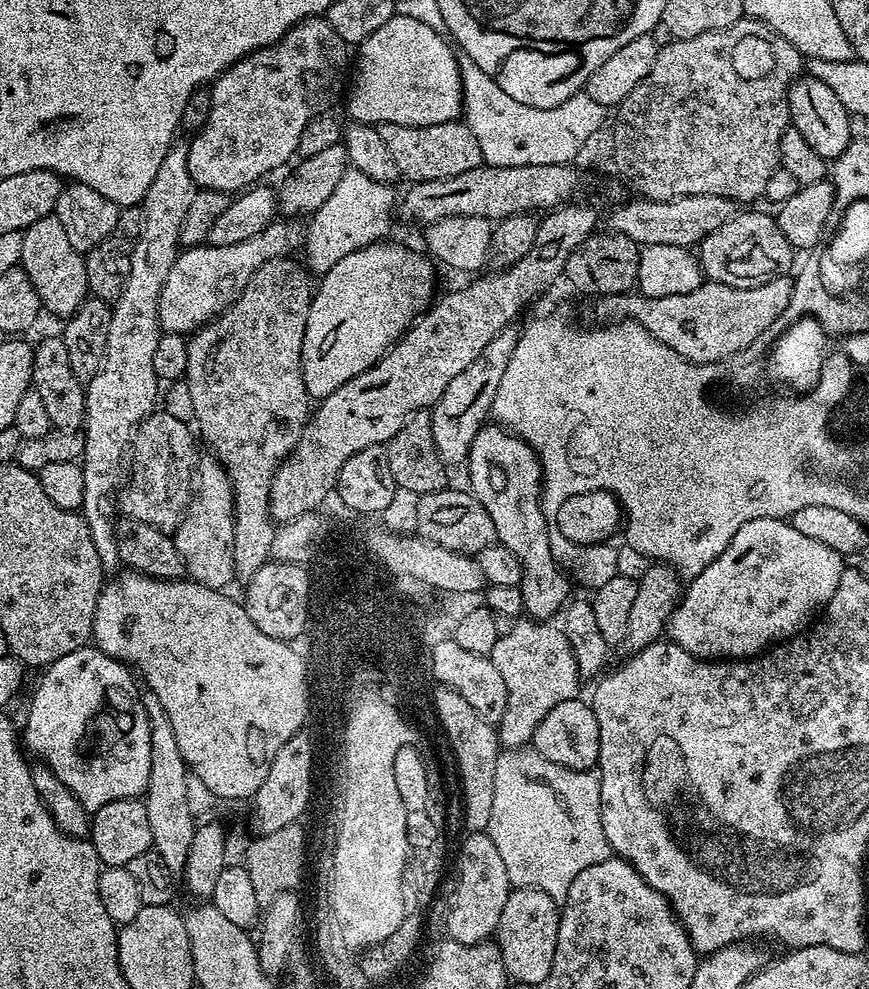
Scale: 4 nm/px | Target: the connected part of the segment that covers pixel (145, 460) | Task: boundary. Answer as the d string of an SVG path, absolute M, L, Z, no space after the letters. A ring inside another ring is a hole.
M153 410L142 421L134 437L134 455L130 460L130 479L127 481L126 486L121 487L118 497L119 511L125 517L137 520L138 522L146 522L150 526L154 526L158 530L169 534L175 533L176 529L180 527L180 521L184 518L186 505L190 500L188 479L191 476L193 479L193 468L198 460L198 455L196 456L197 437L194 435L194 432L194 437L192 437L190 429L192 428L187 423L178 421L173 415L168 414L164 410Z

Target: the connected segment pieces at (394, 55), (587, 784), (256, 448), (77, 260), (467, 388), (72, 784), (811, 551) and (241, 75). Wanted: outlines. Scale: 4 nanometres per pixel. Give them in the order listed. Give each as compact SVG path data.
M392 16L386 26L374 30L370 38L359 44L358 52L360 57L354 60L356 81L351 81L347 93L353 121L373 126L434 126L461 119L464 91L460 60L453 45L441 33L418 22L418 18Z
M531 746L501 751L494 766L494 810L490 810L486 831L494 846L498 846L502 862L506 862L506 874L513 889L537 888L557 902L564 901L574 878L586 866L594 866L610 856L606 830L602 828L599 775L592 770L575 772L564 768L542 758Z
M291 255L279 256L278 258L274 258L273 260L267 260L255 274L250 278L250 282L246 282L246 290L242 290L242 294L232 303L226 311L220 313L219 316L216 317L215 320L207 323L202 328L197 328L195 332L191 333L187 337L188 342L188 353L190 354L190 359L186 362L186 366L188 367L188 374L186 377L187 384L189 386L190 395L193 399L194 406L194 416L195 423L200 423L200 432L199 435L202 437L204 435L204 440L206 443L212 447L211 455L215 457L219 463L224 465L224 471L228 473L228 480L232 483L232 511L236 514L236 521L234 522L234 566L236 567L236 575L239 577L241 581L247 582L251 576L254 574L258 574L258 570L262 570L262 566L266 563L269 563L270 560L270 544L274 542L274 536L276 534L277 525L274 523L272 519L272 515L270 514L270 510L268 509L268 495L270 494L270 488L272 486L272 479L276 474L276 469L280 467L281 464L284 463L285 460L288 459L289 456L292 455L293 450L296 448L296 443L300 441L302 438L302 430L308 424L308 418L310 415L310 404L308 408L308 403L310 403L310 397L308 395L308 391L306 390L306 386L304 385L304 379L302 378L302 338L306 334L306 318L310 314L310 302L312 301L312 294L314 291L313 285L310 283L308 285L308 278L310 279L309 273L306 271L305 265L301 263L298 259L292 260L293 257Z
M55 214L24 229L19 267L23 268L30 282L34 282L34 290L38 290L38 298L45 313L53 312L56 316L67 318L75 314L84 305L84 301L89 299L84 256L74 250L66 229L62 227L62 222L58 222Z
M516 326L504 328L494 338L494 342L488 343L486 350L457 374L446 386L442 398L433 404L430 409L432 429L434 430L434 444L445 466L452 464L463 465L468 458L468 451L478 434L478 430L489 423L492 416L492 403L494 394L498 394L498 386L502 383L502 374L506 374L506 366L518 346L522 332Z
M95 646L74 650L74 654L66 654L66 658L58 658L58 662L54 662L43 669L41 676L44 677L41 678L40 685L37 686L36 693L32 696L32 705L28 708L28 721L25 722L24 728L22 724L23 747L29 753L37 752L44 759L41 761L46 767L72 791L74 798L78 798L78 802L82 802L82 806L90 814L96 812L102 806L106 806L106 802L140 798L148 791L148 783L150 782L150 730L152 727L144 709L141 693L139 691L136 693L137 681L134 676L134 681L132 681L131 675L133 676L133 673L125 665L121 664L113 656L101 652Z
M751 519L750 522L743 523L738 528L738 533L734 534L731 544L702 572L702 574L691 579L691 584L685 589L681 601L666 625L667 635L671 643L682 646L687 652L692 652L700 659L747 659L762 652L767 646L791 639L799 635L812 621L813 618L823 609L837 589L838 581L846 567L844 558L836 551L830 550L828 546L817 542L814 538L809 538L806 534L801 534L793 528L789 521L780 519Z
M311 16L298 22L277 44L259 48L217 76L210 85L213 105L210 106L209 120L188 144L190 178L194 178L197 189L239 194L268 178L264 176L282 167L291 156L295 157L306 122L327 113L331 109L328 107L339 98L340 91L341 96L345 91L344 71L350 68L348 52L349 45L334 34L334 26L330 26L327 19Z

